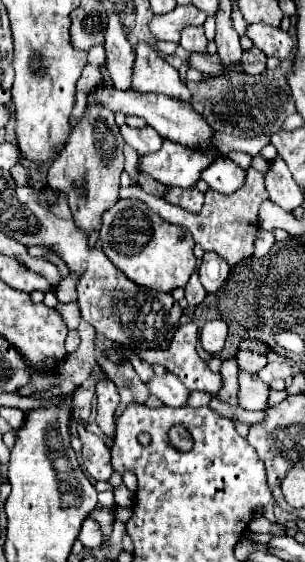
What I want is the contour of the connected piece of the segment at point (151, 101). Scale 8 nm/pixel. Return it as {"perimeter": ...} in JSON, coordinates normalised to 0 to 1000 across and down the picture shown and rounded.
{"perimeter":[[[354,153],[315,157],[308,178],[328,189],[367,196],[374,203],[400,199],[400,203],[439,203],[439,206],[472,210],[485,217],[485,224],[498,224],[505,231],[518,231],[518,238],[531,238],[531,246],[590,253],[623,263],[702,260],[695,256],[702,231],[689,231],[689,224],[675,224],[675,217],[662,217],[662,210],[649,210],[649,203],[636,203],[636,192],[616,181],[544,174],[531,167],[459,167],[446,160],[387,160],[387,157],[354,157]]]}

